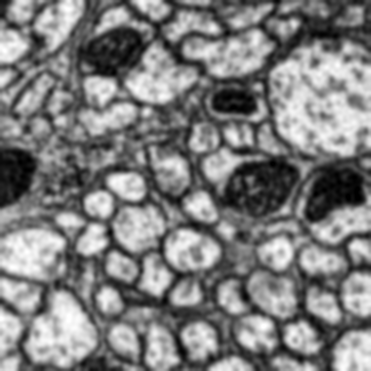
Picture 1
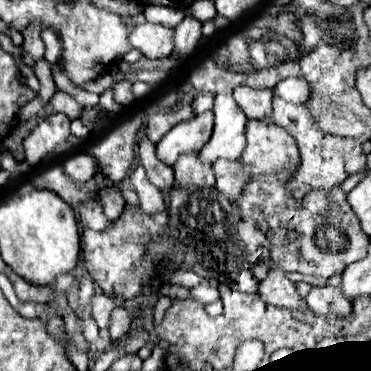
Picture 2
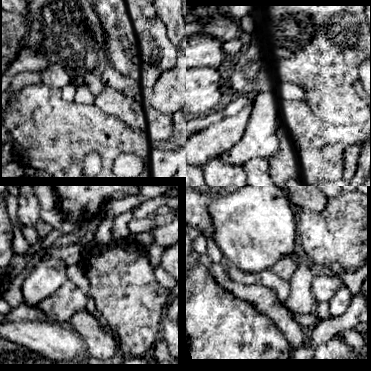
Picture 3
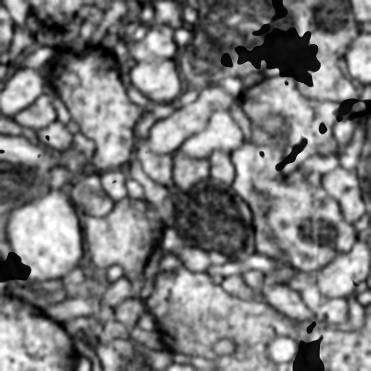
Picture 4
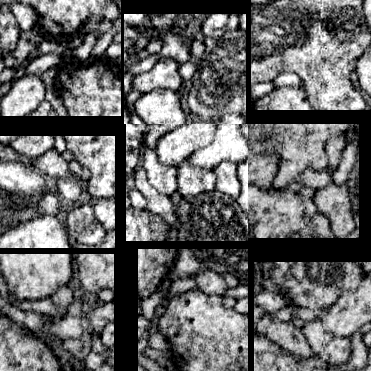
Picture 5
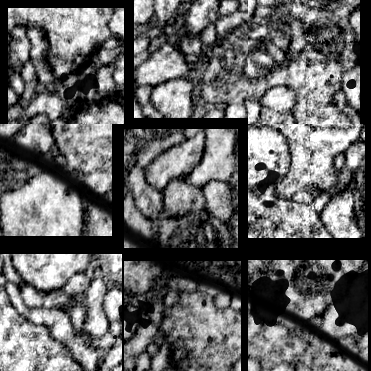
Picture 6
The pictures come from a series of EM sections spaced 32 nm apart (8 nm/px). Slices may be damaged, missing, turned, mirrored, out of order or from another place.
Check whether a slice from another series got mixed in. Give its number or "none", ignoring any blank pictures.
1

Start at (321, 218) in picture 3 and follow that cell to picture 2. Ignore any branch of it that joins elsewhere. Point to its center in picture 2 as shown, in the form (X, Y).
(110, 256)

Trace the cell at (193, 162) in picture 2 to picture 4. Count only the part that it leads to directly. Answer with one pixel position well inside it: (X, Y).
(188, 173)

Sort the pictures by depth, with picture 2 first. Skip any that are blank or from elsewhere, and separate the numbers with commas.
2, 6, 3, 5, 4

